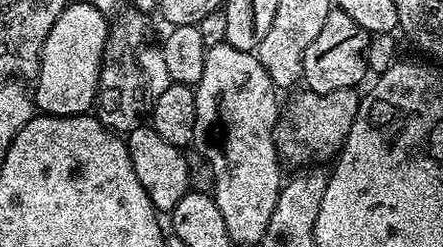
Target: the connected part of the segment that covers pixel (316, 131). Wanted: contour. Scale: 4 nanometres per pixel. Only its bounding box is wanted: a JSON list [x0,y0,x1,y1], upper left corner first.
[275,88,361,166]

